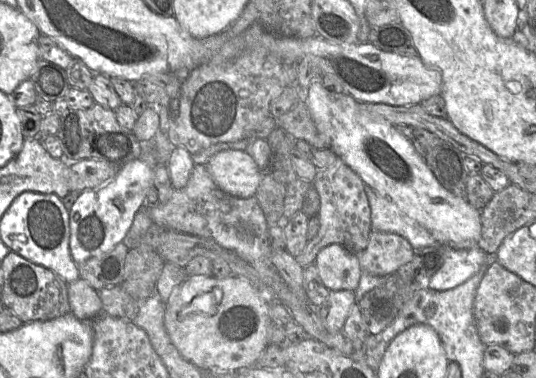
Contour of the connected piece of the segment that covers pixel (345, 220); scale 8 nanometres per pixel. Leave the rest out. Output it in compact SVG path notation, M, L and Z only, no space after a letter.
M342 159L324 169L318 169L312 182L320 197L320 209L317 214L320 220L318 234L308 241L296 261L303 267L314 263L318 253L328 245L340 244L353 252L363 251L372 232L371 209L365 192L365 183L361 177Z

